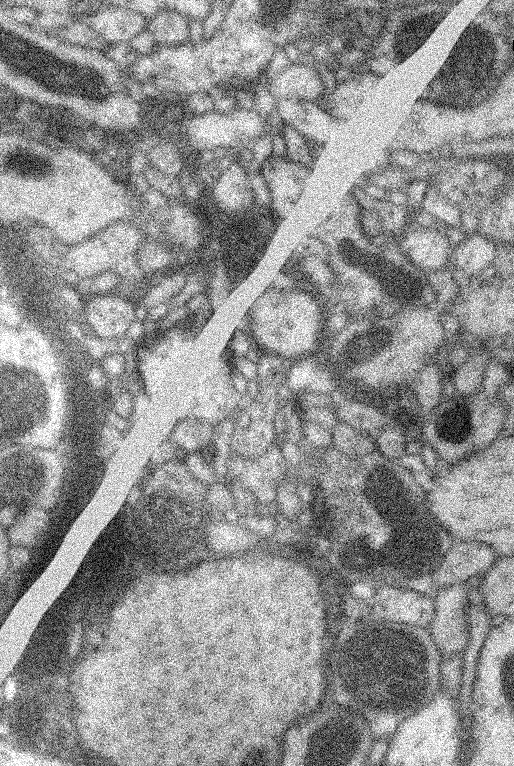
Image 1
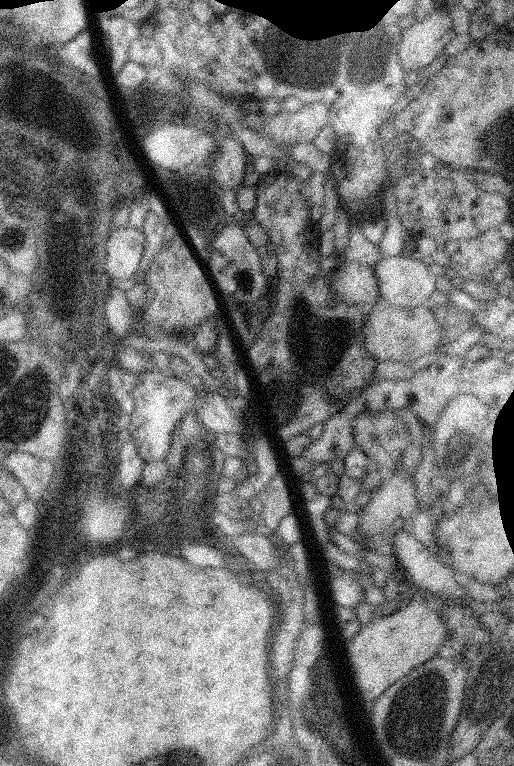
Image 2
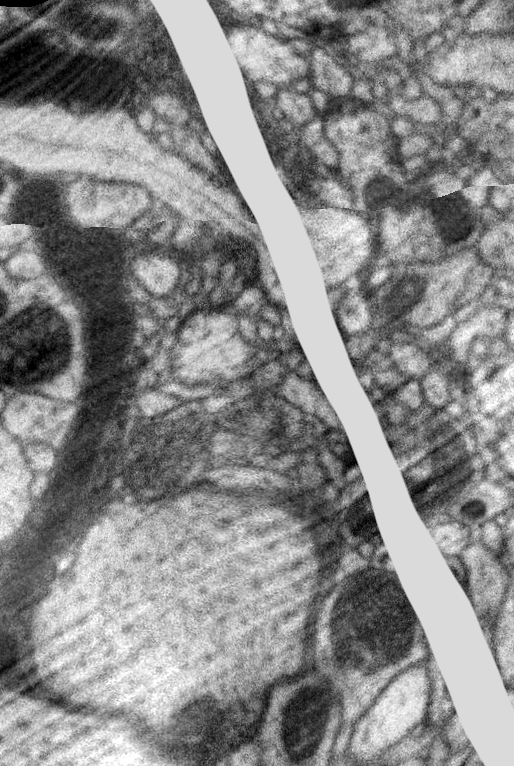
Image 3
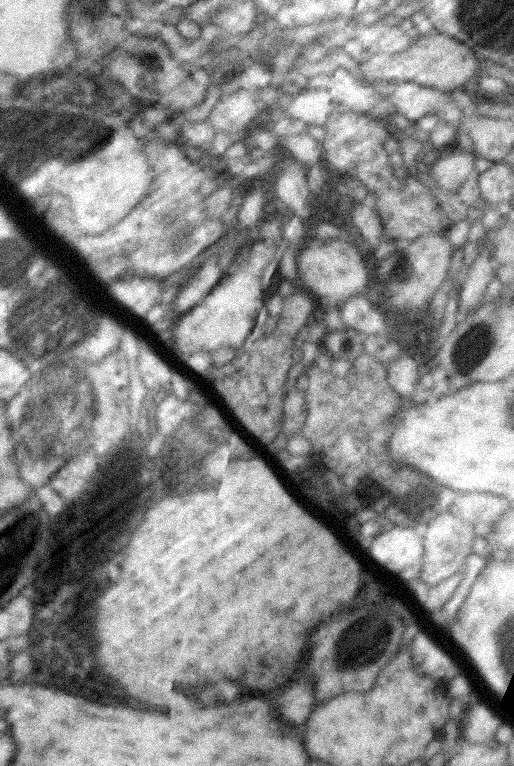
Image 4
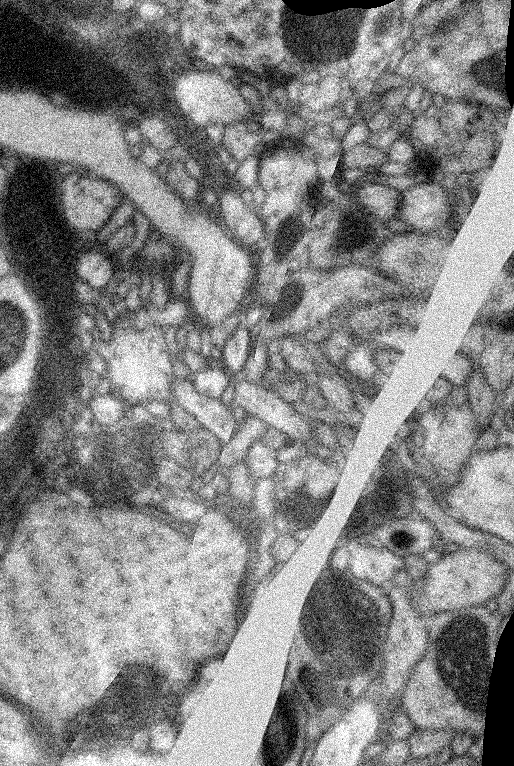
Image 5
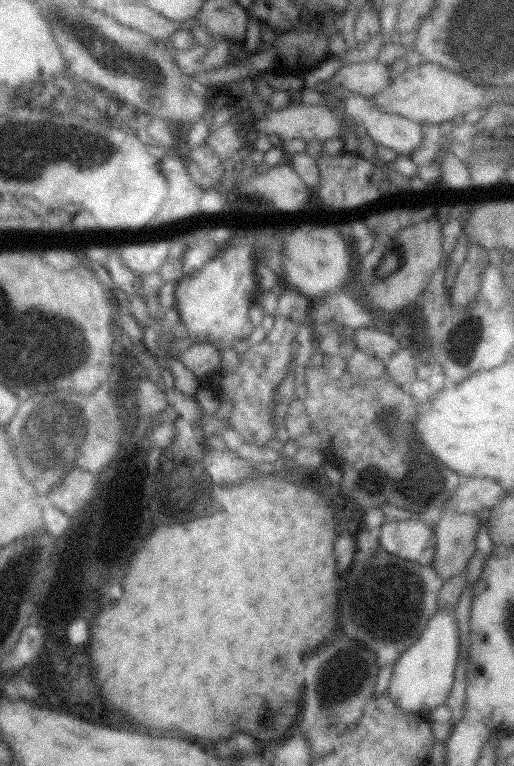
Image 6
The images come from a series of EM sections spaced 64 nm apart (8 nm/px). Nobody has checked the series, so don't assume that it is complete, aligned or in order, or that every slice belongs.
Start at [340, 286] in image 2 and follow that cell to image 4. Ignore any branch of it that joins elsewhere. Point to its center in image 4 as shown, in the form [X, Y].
[453, 167]

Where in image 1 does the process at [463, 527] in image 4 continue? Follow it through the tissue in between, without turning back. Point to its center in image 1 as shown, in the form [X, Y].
[449, 629]

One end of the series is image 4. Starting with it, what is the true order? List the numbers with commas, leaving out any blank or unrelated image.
4, 6, 1, 3, 5, 2

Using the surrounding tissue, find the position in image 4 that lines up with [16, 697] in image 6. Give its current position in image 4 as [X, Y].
[2, 666]

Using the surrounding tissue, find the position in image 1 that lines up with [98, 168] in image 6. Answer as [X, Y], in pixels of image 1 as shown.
[46, 182]

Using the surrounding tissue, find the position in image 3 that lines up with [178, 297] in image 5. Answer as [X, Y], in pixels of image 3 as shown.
[244, 291]

